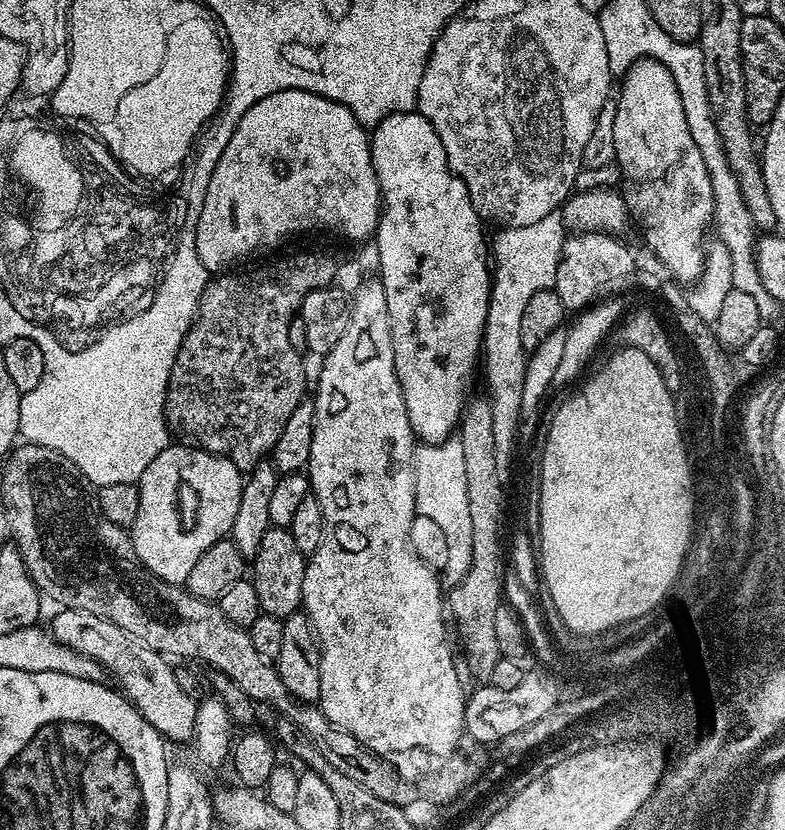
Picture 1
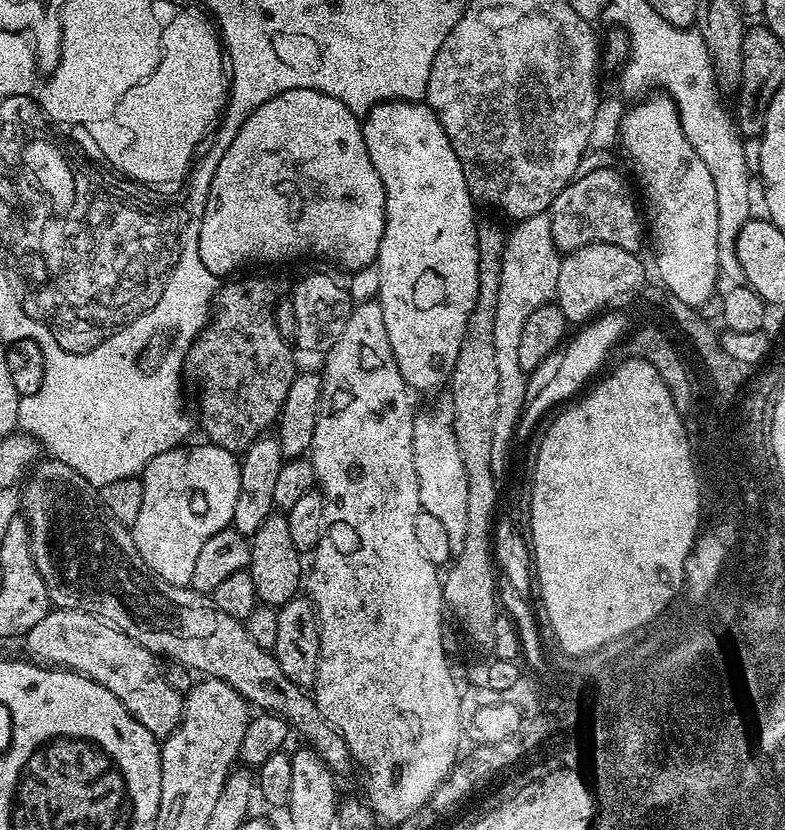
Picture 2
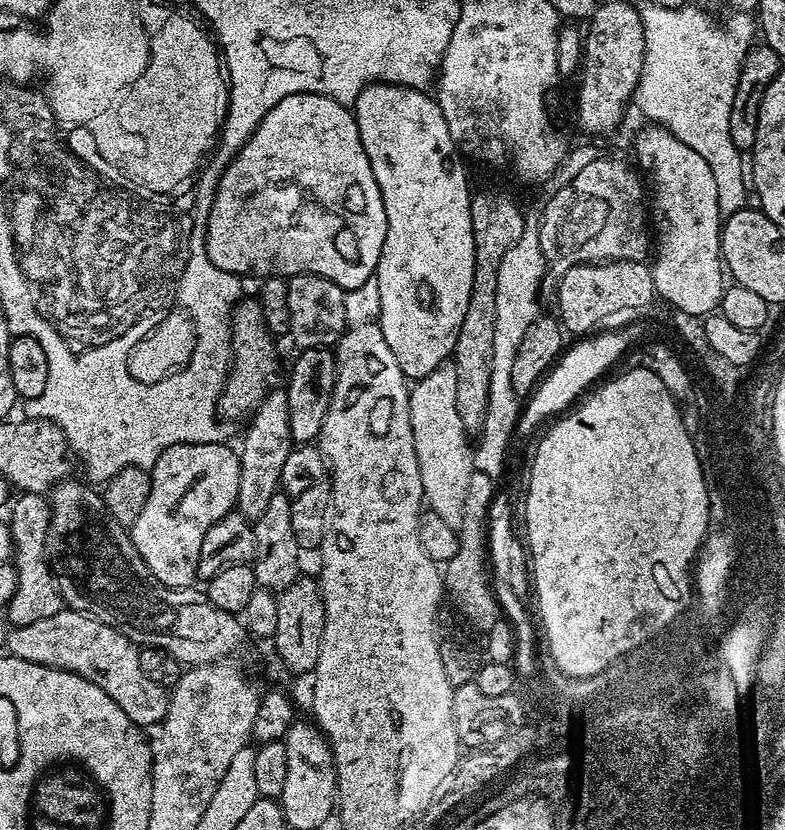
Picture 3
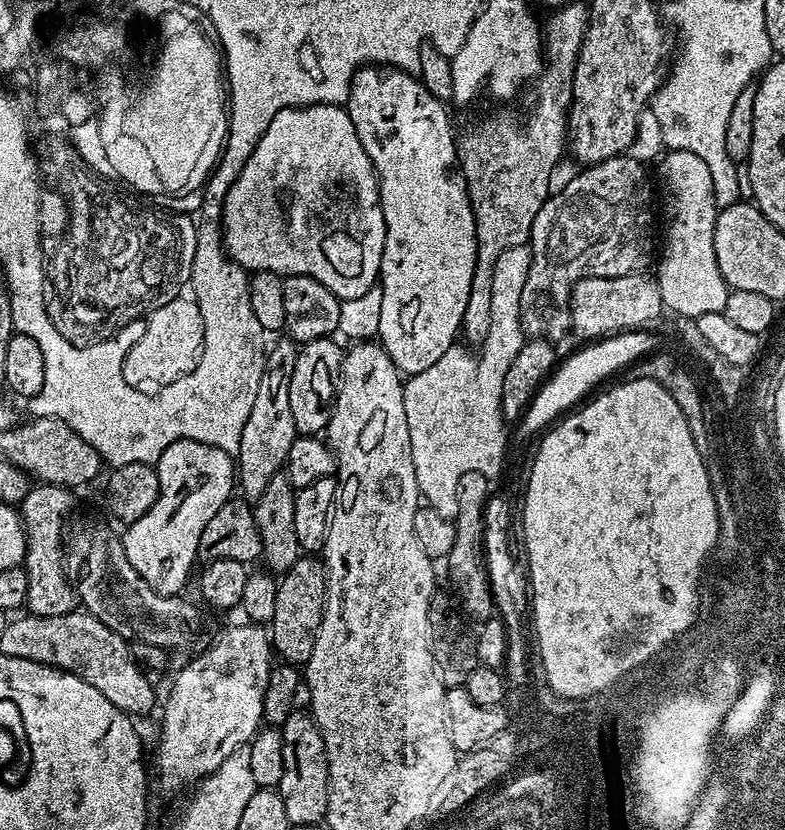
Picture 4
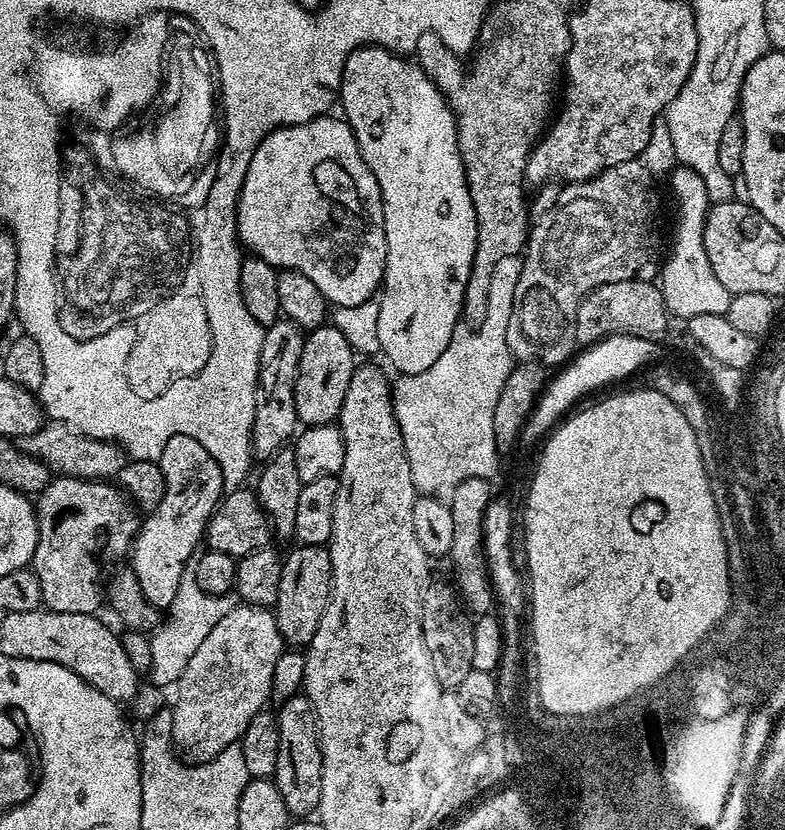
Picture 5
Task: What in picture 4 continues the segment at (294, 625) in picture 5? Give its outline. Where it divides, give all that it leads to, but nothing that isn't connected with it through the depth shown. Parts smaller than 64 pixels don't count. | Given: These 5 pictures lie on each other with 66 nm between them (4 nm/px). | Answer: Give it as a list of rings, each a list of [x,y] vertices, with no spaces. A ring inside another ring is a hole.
[[[301,555],[300,560],[279,577],[276,589],[278,598],[274,598],[274,618],[270,625],[275,655],[290,664],[307,665],[310,654],[314,654],[314,642],[324,617],[324,602],[328,594],[326,569],[319,559]]]

